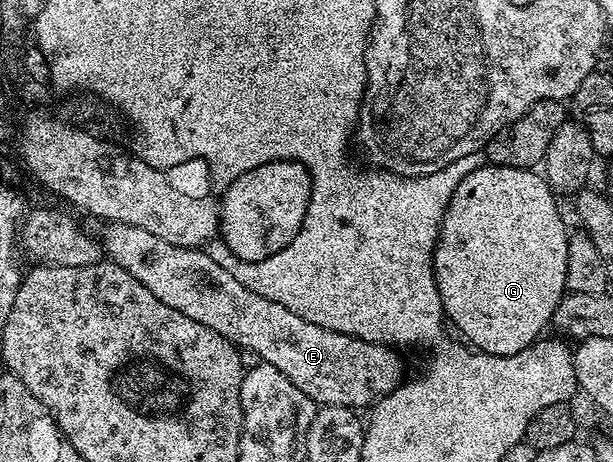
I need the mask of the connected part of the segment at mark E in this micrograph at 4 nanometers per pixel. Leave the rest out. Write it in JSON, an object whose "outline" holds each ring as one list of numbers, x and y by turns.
{"outline":[[105,223,104,229,98,232,102,241,102,252,111,263,125,268,158,302,166,302,178,314,186,314,186,318,194,318,194,322,202,322,210,330,222,334,237,349,250,349,260,356,262,363,274,366,294,383,302,393,306,394,318,406,342,406,353,410,367,409,375,405,383,396,390,396,392,391,405,379,404,364,395,347,387,344,371,344,358,340,355,336,347,336,341,332,331,332,329,328,318,326,314,322,306,322,306,318,298,318,286,306,274,302,270,298,262,298,254,290,246,290,234,274,226,274,222,266,218,266,215,255,204,253,200,248,183,248,149,234,147,230,138,230,138,226]]}

